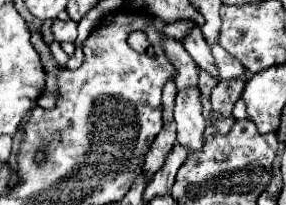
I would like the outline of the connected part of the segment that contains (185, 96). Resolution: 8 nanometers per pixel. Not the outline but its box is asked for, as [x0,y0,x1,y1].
[173,87,205,151]

